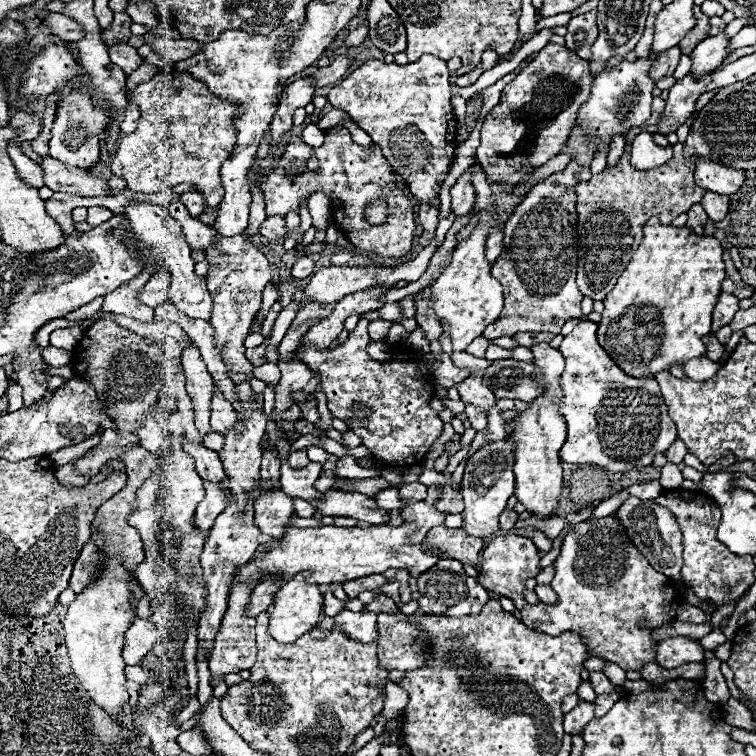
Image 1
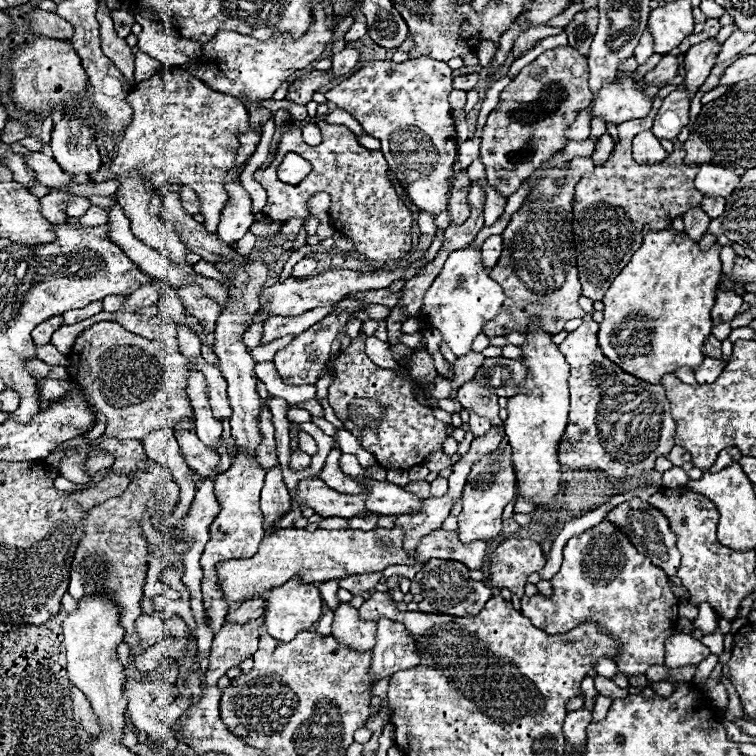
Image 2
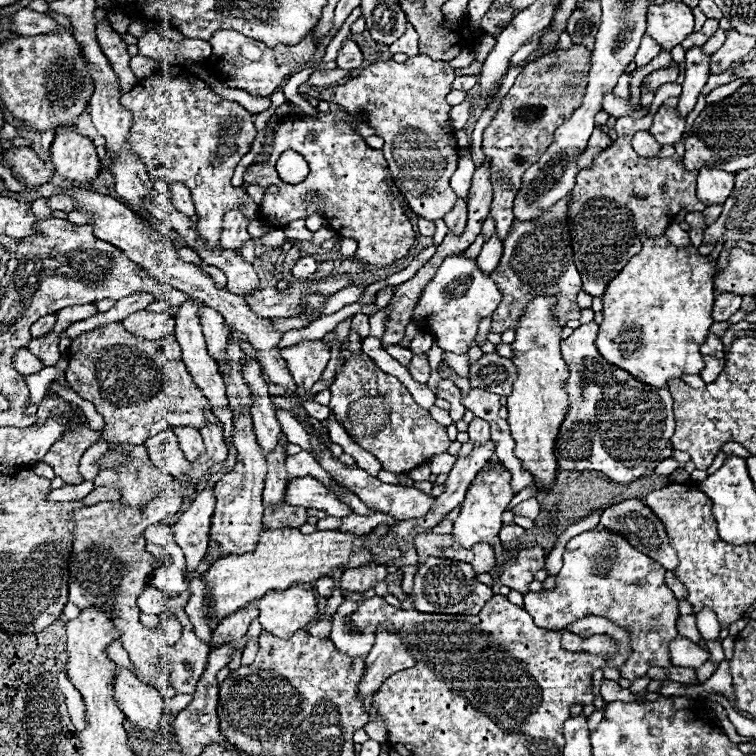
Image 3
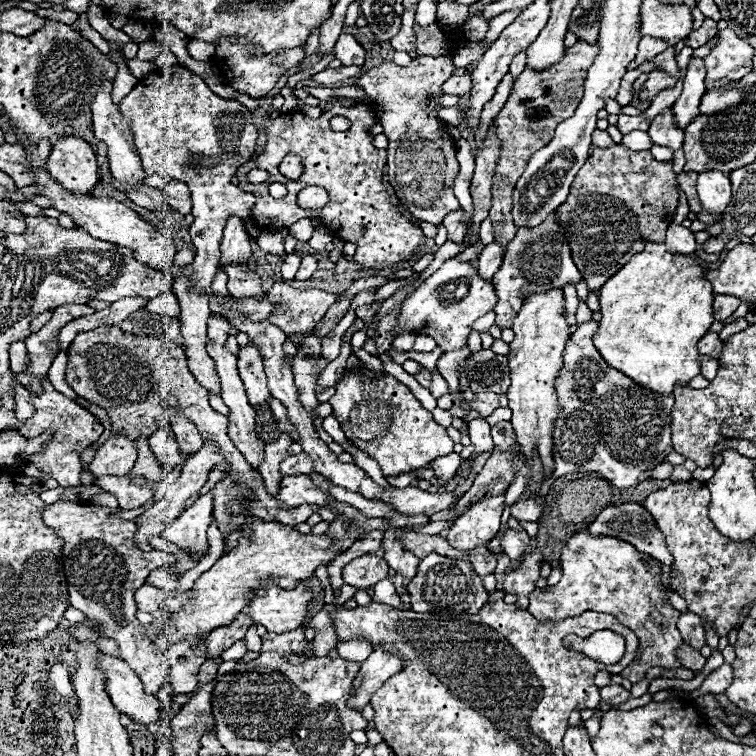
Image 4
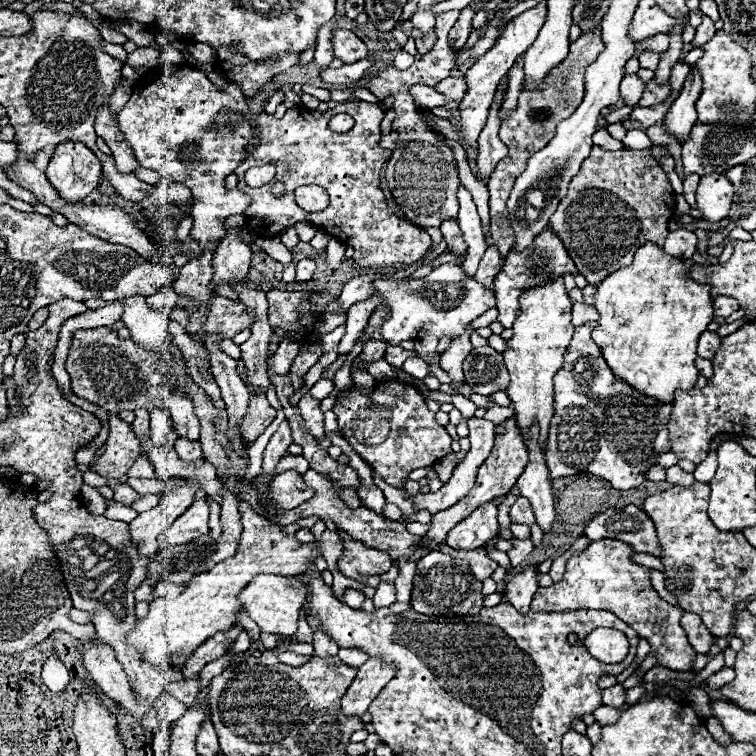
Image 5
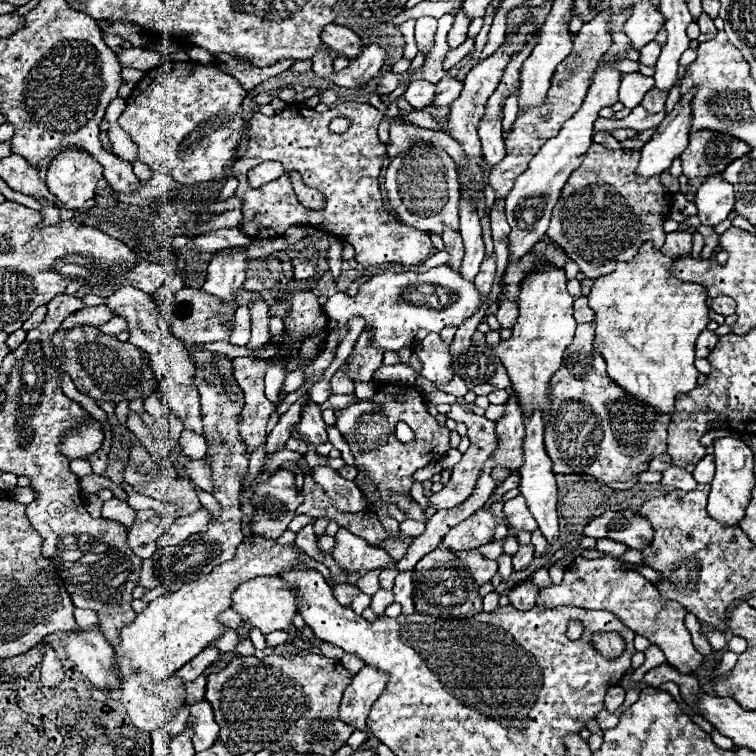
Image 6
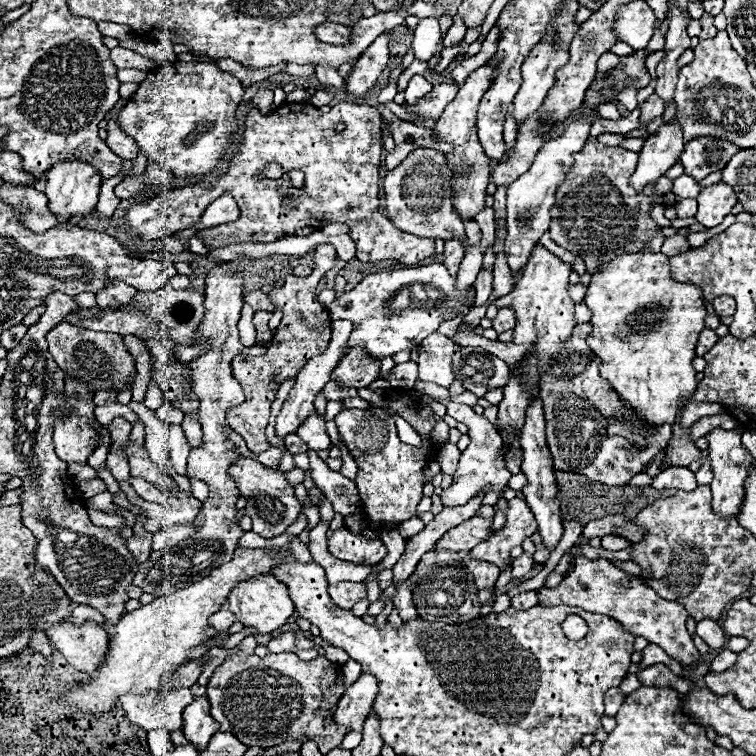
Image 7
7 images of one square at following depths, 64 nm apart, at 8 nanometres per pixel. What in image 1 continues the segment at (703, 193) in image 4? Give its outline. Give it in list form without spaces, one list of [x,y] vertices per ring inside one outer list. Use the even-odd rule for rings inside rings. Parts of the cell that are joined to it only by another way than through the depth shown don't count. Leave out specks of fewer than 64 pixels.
[[[698,160],[694,178],[696,178],[696,184],[704,190],[710,190],[716,194],[734,194],[744,184],[746,174],[744,170],[728,168],[712,160]]]

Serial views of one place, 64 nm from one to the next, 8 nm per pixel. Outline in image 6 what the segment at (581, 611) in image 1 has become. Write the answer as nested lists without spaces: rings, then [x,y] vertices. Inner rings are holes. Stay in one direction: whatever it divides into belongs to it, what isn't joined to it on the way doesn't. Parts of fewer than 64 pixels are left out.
[[[602,538],[596,542],[596,550],[604,552],[604,556],[594,560],[578,556],[576,560],[572,560],[568,570],[564,572],[562,584],[548,586],[538,592],[536,606],[538,608],[574,606],[586,610],[608,610],[616,614],[630,630],[634,630],[640,636],[646,636],[652,644],[656,644],[668,658],[668,666],[676,668],[682,674],[696,672],[702,662],[702,654],[694,650],[690,632],[684,628],[684,616],[688,612],[678,602],[662,598],[652,582],[648,582],[642,574],[634,572],[632,564],[620,560],[620,556],[628,550],[626,544],[610,538]]]

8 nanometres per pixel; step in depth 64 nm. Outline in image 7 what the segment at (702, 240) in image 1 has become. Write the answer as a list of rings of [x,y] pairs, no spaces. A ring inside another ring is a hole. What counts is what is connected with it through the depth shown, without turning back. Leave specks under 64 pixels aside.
[[[644,248],[638,254],[626,254],[614,258],[606,270],[592,276],[592,282],[584,298],[586,306],[592,310],[592,336],[588,346],[602,360],[600,374],[612,384],[620,398],[632,406],[632,410],[644,420],[644,424],[674,424],[678,414],[678,400],[690,398],[696,390],[696,370],[692,368],[694,346],[704,330],[706,308],[700,288],[694,284],[680,284],[672,280],[668,256],[660,252],[650,252]]]

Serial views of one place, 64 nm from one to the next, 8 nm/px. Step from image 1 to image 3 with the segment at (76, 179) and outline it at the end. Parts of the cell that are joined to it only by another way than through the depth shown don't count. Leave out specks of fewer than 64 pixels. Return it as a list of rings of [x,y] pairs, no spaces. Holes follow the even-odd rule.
[[[14,148],[4,154],[6,166],[12,168],[24,186],[42,186],[56,180],[56,170],[50,160],[40,158],[30,148]]]

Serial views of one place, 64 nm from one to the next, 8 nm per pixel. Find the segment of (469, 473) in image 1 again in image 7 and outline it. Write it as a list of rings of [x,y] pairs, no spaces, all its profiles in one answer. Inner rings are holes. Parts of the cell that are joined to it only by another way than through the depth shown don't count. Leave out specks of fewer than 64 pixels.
[[[474,516],[468,518],[464,524],[458,524],[456,528],[448,530],[436,544],[436,548],[446,548],[452,552],[470,552],[480,540],[488,538],[488,532],[492,532],[492,518]]]

